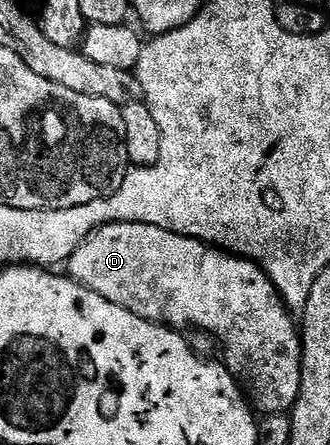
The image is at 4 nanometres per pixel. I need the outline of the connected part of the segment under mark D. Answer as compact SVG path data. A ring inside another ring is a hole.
M111 222L99 226L77 244L68 258L66 270L74 281L98 292L98 296L106 296L106 300L134 312L134 316L169 328L197 326L213 334L224 349L223 365L235 376L249 403L261 415L288 414L298 400L302 384L302 348L298 322L293 311L284 305L284 299L276 291L276 285L269 280L268 273L256 263L208 246L197 238L187 238L157 226Z

